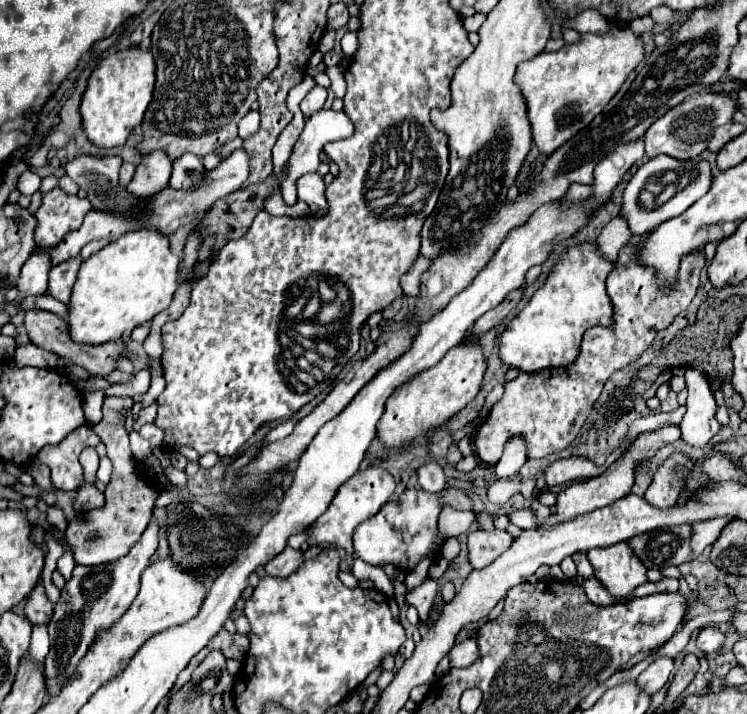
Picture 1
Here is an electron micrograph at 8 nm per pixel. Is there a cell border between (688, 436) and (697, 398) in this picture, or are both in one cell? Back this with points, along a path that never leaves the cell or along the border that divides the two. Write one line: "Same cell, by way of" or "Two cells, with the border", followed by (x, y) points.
Same cell, by way of (691, 417)

